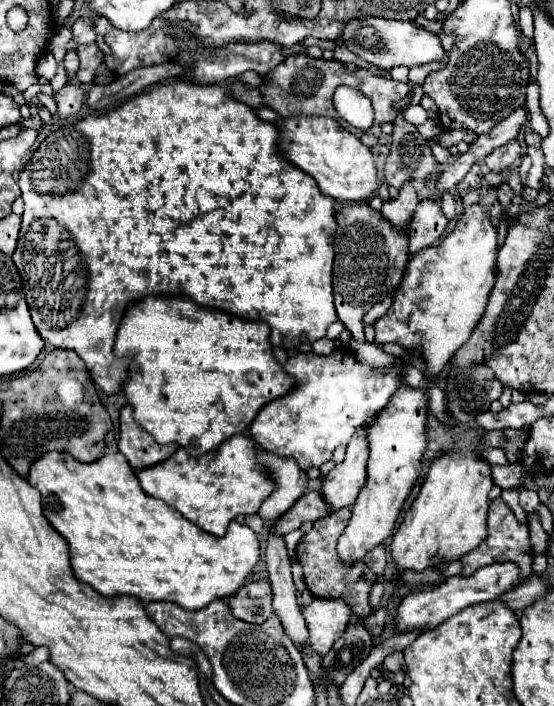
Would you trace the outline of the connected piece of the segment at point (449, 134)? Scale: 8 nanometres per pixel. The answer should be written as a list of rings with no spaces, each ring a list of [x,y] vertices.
[[[445,130],[443,135],[439,135],[437,139],[439,139],[439,143],[443,145],[443,147],[449,147],[449,145],[455,145],[459,141],[465,141],[469,144],[472,144],[477,139],[478,135],[476,135],[471,130]]]

